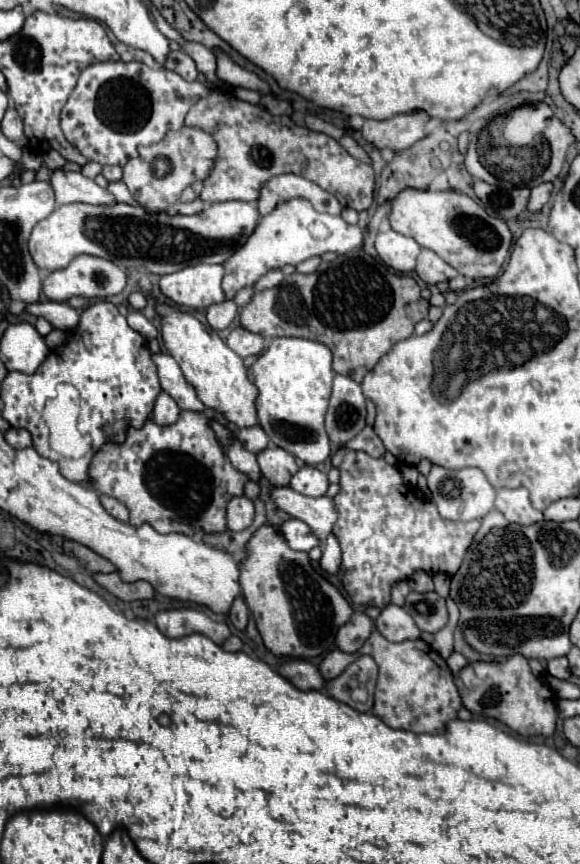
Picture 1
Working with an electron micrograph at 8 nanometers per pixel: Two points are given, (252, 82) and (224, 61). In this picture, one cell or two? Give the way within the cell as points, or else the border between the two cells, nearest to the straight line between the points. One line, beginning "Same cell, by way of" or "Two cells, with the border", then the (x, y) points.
Same cell, by way of (232, 75)

